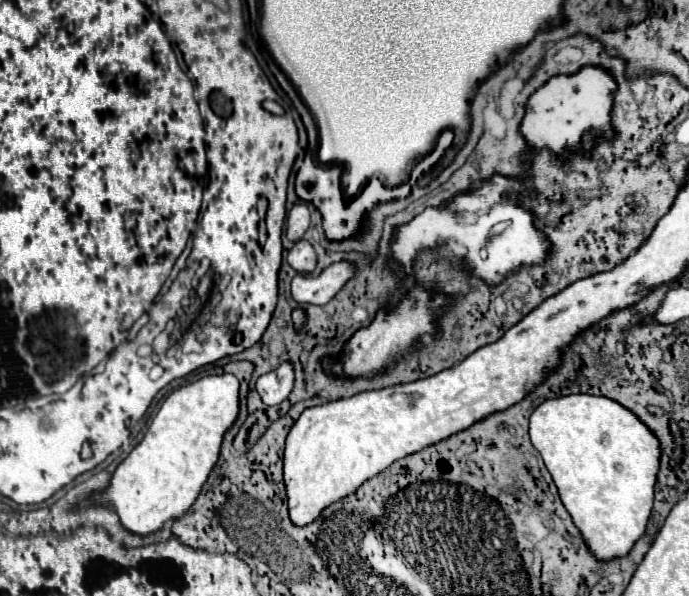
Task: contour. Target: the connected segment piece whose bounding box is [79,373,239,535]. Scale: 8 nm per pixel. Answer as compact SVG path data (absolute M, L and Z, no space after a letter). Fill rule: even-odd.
M231 373L207 375L173 391L161 405L143 441L117 467L109 487L103 493L81 501L79 505L111 505L125 529L137 535L159 531L171 519L181 517L197 499L219 457L225 431L239 413L239 381Z

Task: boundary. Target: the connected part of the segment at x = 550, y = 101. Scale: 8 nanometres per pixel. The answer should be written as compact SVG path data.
M583 67L575 75L557 75L533 93L529 111L537 113L525 115L521 133L531 147L549 147L557 155L565 155L565 151L573 149L581 151L581 135L589 129L599 129L605 137L611 137L609 111L613 107L615 89L617 85L611 75L599 67Z

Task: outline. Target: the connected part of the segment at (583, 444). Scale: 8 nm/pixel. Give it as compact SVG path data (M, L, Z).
M567 395L545 401L531 415L529 435L559 489L565 509L583 533L591 553L605 561L627 555L643 535L653 507L653 487L661 457L657 437L629 409L607 397L595 395Z

